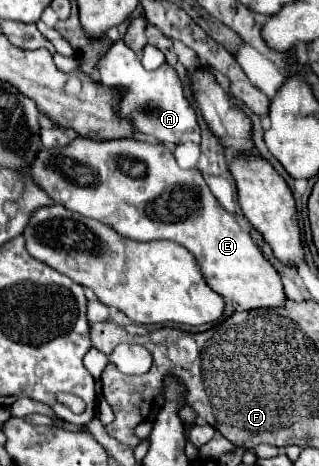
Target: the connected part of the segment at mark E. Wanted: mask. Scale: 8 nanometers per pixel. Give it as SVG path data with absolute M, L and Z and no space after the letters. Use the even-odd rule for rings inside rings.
M78 136L76 140L68 142L68 146L42 148L36 154L36 160L32 160L32 164L26 168L26 174L32 176L36 184L44 188L44 192L56 204L62 204L68 210L74 210L86 218L104 222L124 238L140 242L174 240L182 244L194 254L206 284L220 296L238 304L240 308L252 310L252 308L272 308L284 304L286 296L282 292L282 280L274 270L274 266L262 256L250 234L238 226L234 214L226 212L218 204L208 184L204 182L202 174L196 170L182 170L176 164L174 154L166 146L128 138L100 142Z

